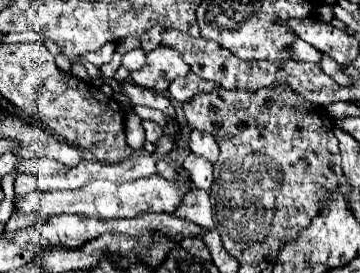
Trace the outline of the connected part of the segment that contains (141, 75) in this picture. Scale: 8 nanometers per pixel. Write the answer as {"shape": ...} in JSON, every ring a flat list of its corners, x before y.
{"shape":[[158,47,146,53,144,67,134,71,130,77,140,87,164,93,168,91,168,85,172,79,184,77,188,71,190,67,182,63,182,57,176,51,166,51,166,47]]}

